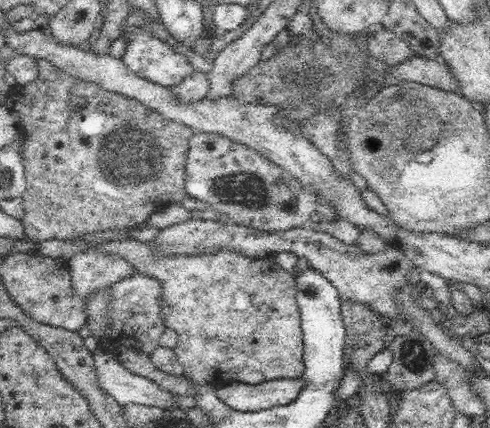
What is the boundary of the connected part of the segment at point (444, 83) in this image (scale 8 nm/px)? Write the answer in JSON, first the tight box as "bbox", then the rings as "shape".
{"bbox":[390,56,457,93],"shape":[[[418,56],[409,57],[396,63],[390,70],[401,74],[406,81],[422,83],[453,93],[457,91],[457,83],[454,83],[451,69],[444,64],[439,64],[437,60]]]}

